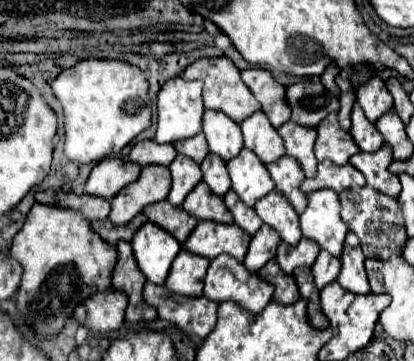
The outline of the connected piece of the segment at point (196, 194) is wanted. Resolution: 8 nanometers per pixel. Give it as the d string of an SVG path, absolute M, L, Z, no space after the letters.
M200 181L188 193L182 207L196 219L210 219L216 223L232 223L234 221L232 213L224 205L224 199L220 195L214 195L204 181Z

